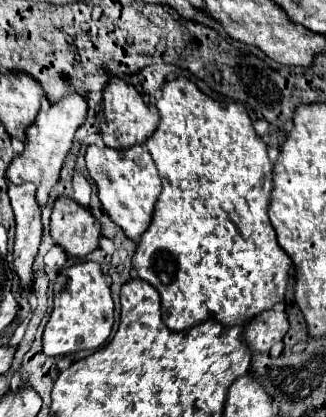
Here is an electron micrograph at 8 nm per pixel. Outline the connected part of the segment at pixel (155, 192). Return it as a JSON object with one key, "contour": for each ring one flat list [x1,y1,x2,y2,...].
{"contour":[[90,145,86,149,86,167,98,187,98,199,110,219,122,227,126,237,138,241,142,233,150,227,154,205,162,191,160,177,150,153,146,153,140,145,134,145,124,151]]}

